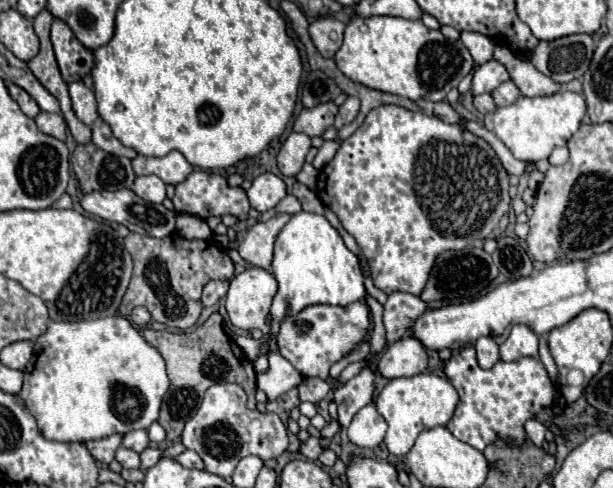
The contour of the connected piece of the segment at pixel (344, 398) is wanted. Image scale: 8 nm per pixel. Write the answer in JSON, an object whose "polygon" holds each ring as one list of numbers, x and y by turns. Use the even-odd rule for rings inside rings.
{"polygon":[[364,368,358,376,348,380,342,388,334,390,334,400,338,404,338,422,342,428,348,428,354,414,370,404,374,398,374,370]]}

